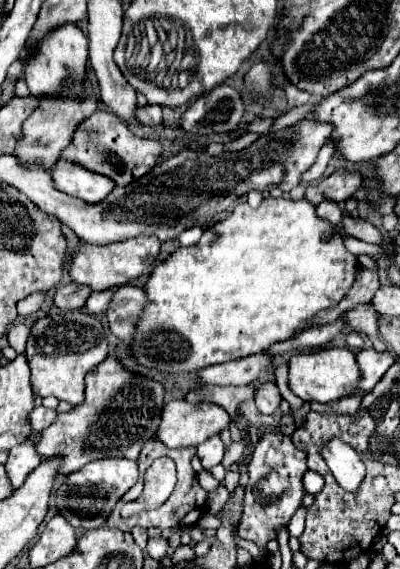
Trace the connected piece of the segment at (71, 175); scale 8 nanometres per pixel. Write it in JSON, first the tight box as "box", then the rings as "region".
{"box":[52,159,116,205],"region":[[[58,159],[56,165],[52,167],[52,179],[56,189],[62,189],[62,193],[68,193],[92,205],[104,201],[110,195],[110,191],[116,187],[110,177],[96,175],[64,159]]]}

